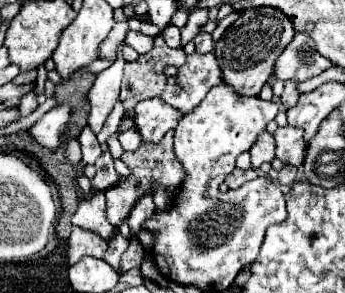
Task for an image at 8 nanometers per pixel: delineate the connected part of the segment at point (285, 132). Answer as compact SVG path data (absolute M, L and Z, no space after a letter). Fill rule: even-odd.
M279 127L275 133L275 143L277 143L277 159L283 161L285 165L301 167L305 161L305 151L307 151L307 141L303 137L301 127Z

